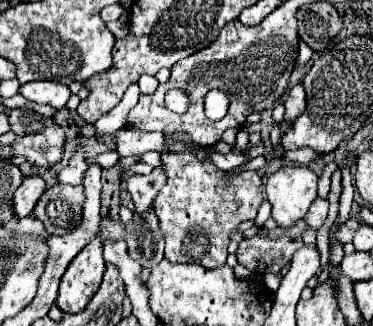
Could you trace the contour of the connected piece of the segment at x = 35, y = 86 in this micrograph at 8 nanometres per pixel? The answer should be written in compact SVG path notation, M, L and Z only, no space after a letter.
M27 82L19 88L19 94L31 102L49 104L51 108L61 110L69 100L71 90L61 82Z

